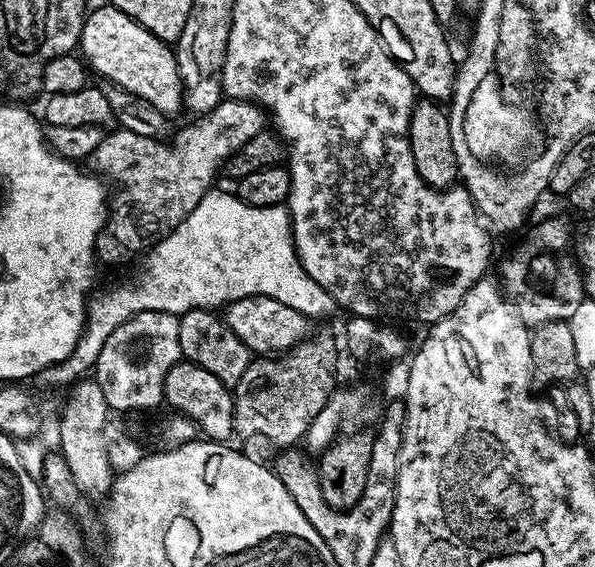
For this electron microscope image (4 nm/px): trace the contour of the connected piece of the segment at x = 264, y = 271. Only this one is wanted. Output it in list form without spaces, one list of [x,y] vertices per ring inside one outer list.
[[[219,188],[212,189],[206,194],[201,200],[201,204],[197,204],[197,208],[193,208],[193,212],[189,212],[189,216],[185,216],[185,220],[181,220],[181,224],[177,224],[177,228],[173,232],[169,232],[169,236],[165,236],[158,244],[152,246],[147,251],[145,257],[142,259],[143,271],[139,274],[139,282],[132,284],[128,290],[107,290],[99,299],[92,301],[87,308],[87,325],[83,331],[83,337],[80,338],[75,350],[64,362],[58,362],[56,366],[49,366],[43,371],[41,378],[45,380],[51,386],[63,386],[66,387],[68,384],[74,384],[84,377],[83,374],[86,372],[94,371],[95,362],[99,359],[99,353],[101,348],[105,344],[105,340],[109,340],[109,336],[114,330],[121,324],[125,324],[125,320],[131,317],[132,314],[140,314],[141,312],[161,312],[165,311],[166,314],[181,315],[190,310],[211,310],[212,308],[222,307],[224,304],[230,304],[241,300],[245,296],[269,296],[273,300],[281,300],[281,304],[289,304],[289,308],[297,308],[297,312],[301,312],[309,320],[315,320],[322,314],[327,314],[330,310],[333,310],[333,303],[329,292],[325,292],[325,288],[321,288],[321,284],[317,279],[313,279],[307,275],[305,268],[299,263],[299,257],[295,251],[295,241],[291,239],[291,215],[287,213],[283,206],[250,206],[245,204],[239,198],[235,197],[234,193],[227,192],[222,194]]]

